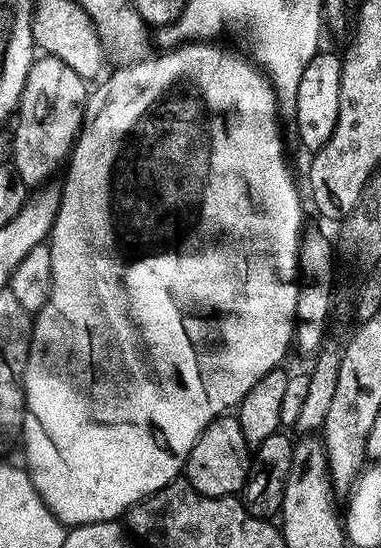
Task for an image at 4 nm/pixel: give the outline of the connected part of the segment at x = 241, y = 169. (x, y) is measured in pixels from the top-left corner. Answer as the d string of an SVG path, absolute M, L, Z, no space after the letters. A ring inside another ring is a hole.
M183 43L183 44L181 44L181 45L179 45L179 46L177 46L177 47L170 47L170 48L167 48L167 49L166 49L166 50L165 50L165 51L162 51L162 54L160 54L160 55L159 55L159 57L157 57L157 55L151 55L151 56L149 56L149 57L147 57L147 58L146 58L146 60L145 60L145 61L141 61L141 62L140 62L140 63L136 63L136 64L135 64L135 65L123 65L123 66L121 66L121 67L118 67L118 68L115 68L115 69L114 69L114 70L113 70L113 72L114 72L114 74L112 74L112 75L111 75L111 77L110 77L110 78L108 78L108 79L107 79L107 81L106 81L106 82L104 82L104 83L103 83L103 85L98 85L98 86L96 86L96 87L94 87L94 86L93 86L93 89L92 89L92 92L91 92L91 93L90 93L90 94L89 94L89 100L88 100L88 101L87 101L87 102L86 102L86 116L85 116L85 120L84 120L84 122L82 122L82 128L81 128L81 132L80 132L80 133L79 133L79 134L78 134L78 136L77 136L77 138L76 138L76 140L75 140L75 141L74 141L74 142L73 142L73 148L72 148L72 152L71 152L71 153L70 153L70 154L69 154L69 157L68 157L68 166L69 166L69 165L70 165L70 170L68 170L68 171L67 171L67 173L66 173L66 185L65 185L65 184L63 184L63 185L62 185L62 186L61 186L61 190L62 190L62 202L61 202L61 203L60 203L60 211L59 211L59 212L58 212L58 214L57 214L57 215L56 215L56 219L55 219L55 220L54 220L54 226L52 226L52 228L51 228L51 229L50 229L50 235L49 235L49 238L48 238L48 248L49 248L49 250L50 250L50 266L51 266L51 267L52 267L52 287L51 287L51 288L50 288L50 294L49 294L49 295L48 295L48 303L44 303L44 307L43 307L43 308L42 308L42 310L40 310L40 312L39 312L39 313L37 313L37 314L36 314L36 316L35 316L35 317L34 317L34 318L33 318L33 321L32 321L32 332L31 332L31 335L30 335L30 354L29 354L29 355L28 355L28 359L27 359L27 360L26 360L26 370L25 370L25 371L23 371L23 372L22 372L22 390L23 390L23 391L24 391L24 395L25 395L25 396L26 396L26 418L25 418L25 420L23 420L23 422L22 422L22 432L21 432L21 434L20 434L20 445L23 445L23 447L24 447L24 448L26 448L26 462L24 462L24 465L25 465L25 468L26 468L26 469L27 469L27 470L28 470L28 472L29 472L29 475L30 475L30 481L31 481L31 483L33 483L33 484L34 484L34 486L35 486L35 487L36 487L36 491L37 491L37 492L38 492L38 494L39 494L39 495L40 495L40 499L44 499L44 503L45 503L45 504L46 504L46 506L48 506L48 507L49 507L49 509L50 509L50 510L51 510L51 511L52 511L52 512L53 512L53 513L54 513L54 514L55 514L55 515L56 515L56 519L57 519L57 520L58 520L58 521L61 521L61 522L62 522L62 524L63 524L63 525L65 525L65 526L67 526L67 527L73 527L73 526L75 526L75 525L91 525L91 524L92 524L92 523L100 523L100 522L101 522L101 521L113 521L113 520L115 520L115 519L118 519L118 518L121 518L121 517L122 517L122 516L123 516L123 514L125 514L125 512L126 512L126 510L127 510L127 509L130 509L130 508L132 508L132 506L133 506L133 505L135 505L135 503L137 503L137 502L138 502L138 501L142 501L142 500L144 500L144 499L145 499L145 498L146 498L146 497L151 497L151 495L153 495L153 494L154 494L154 493L155 493L155 492L156 492L156 491L160 491L160 490L161 490L161 489L163 489L163 487L164 487L164 486L165 486L165 485L167 485L167 483L168 483L168 482L169 482L169 481L173 481L173 480L175 480L175 478L177 478L177 477L178 477L178 476L179 476L179 474L181 474L181 473L182 473L182 472L183 472L183 470L185 470L185 467L186 467L186 460L187 460L187 459L188 459L188 455L189 455L189 454L190 454L190 452L191 452L191 451L192 451L192 447L196 447L196 439L200 439L200 435L201 435L201 434L202 434L202 432L203 432L203 431L204 431L204 427L208 427L208 423L212 423L212 419L216 419L216 418L217 418L217 417L220 417L220 416L223 416L223 414L225 414L225 413L226 413L226 412L227 412L227 411L230 411L230 410L233 410L233 409L234 409L234 408L235 408L235 407L237 407L237 405L238 405L238 404L240 404L240 402L241 402L241 401L242 401L242 400L243 400L243 399L244 399L244 395L248 395L248 391L252 391L252 387L256 387L256 383L260 383L260 379L264 379L264 375L268 375L268 371L272 371L272 370L273 370L273 369L276 369L276 368L279 368L279 366L281 366L281 365L282 365L282 364L283 364L283 362L282 362L282 360L284 360L284 359L285 359L285 357L286 357L286 352L288 352L288 351L289 351L289 349L292 349L292 342L293 342L293 339L294 339L294 327L295 327L295 324L296 324L296 322L295 322L295 320L294 320L294 316L295 316L295 315L296 315L296 303L297 303L297 302L298 302L298 287L299 287L299 284L300 284L300 274L299 274L299 271L298 271L298 248L299 248L299 247L300 247L300 243L301 243L301 242L302 242L302 235L303 235L303 232L304 232L304 224L303 224L303 225L302 225L302 197L301 197L301 195L300 195L300 194L298 194L298 185L297 185L297 183L296 183L296 182L294 182L294 177L293 177L293 175L292 175L292 174L290 174L290 165L289 165L289 163L288 163L288 162L286 162L286 149L285 149L285 147L284 147L284 146L282 146L282 129L281 129L281 127L280 127L280 126L278 126L278 121L279 121L279 122L280 122L280 110L279 110L279 108L278 108L278 102L277 102L277 100L276 100L276 98L275 98L275 95L274 95L274 87L273 87L273 85L271 85L271 84L270 84L270 82L269 82L269 80L268 80L268 78L267 78L267 76L266 76L266 74L265 74L265 73L263 73L263 72L262 72L262 70L261 70L261 69L259 69L259 68L258 68L258 66L257 66L257 64L255 64L255 62L254 62L254 61L253 61L253 60L250 60L250 59L247 59L247 61L245 61L245 59L244 59L244 58L242 58L242 57L241 57L241 55L240 55L240 54L238 54L238 53L233 53L233 51L232 51L232 50L230 50L230 49L221 49L221 47L220 47L220 46L218 46L218 45L214 45L214 44L218 44L218 43Z

